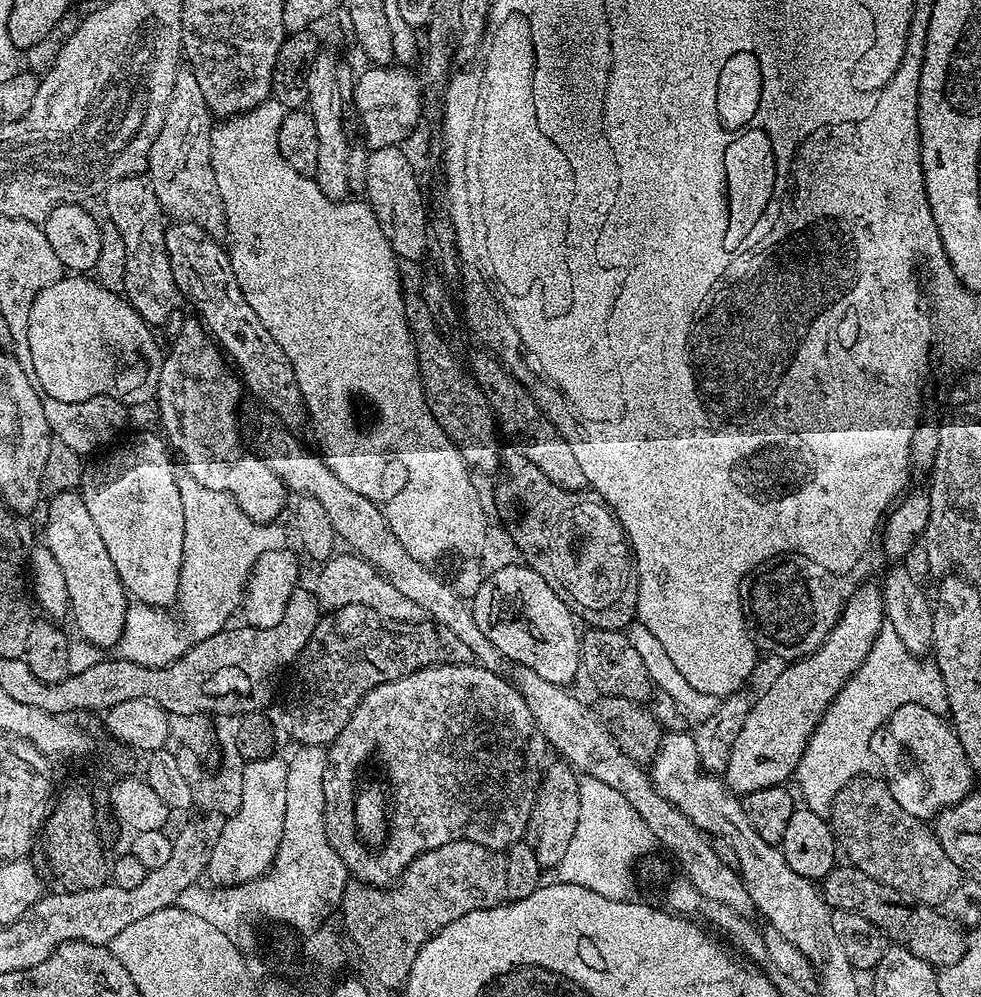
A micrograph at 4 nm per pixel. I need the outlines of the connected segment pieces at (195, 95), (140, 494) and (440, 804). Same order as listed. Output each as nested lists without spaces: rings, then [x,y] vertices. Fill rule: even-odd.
[[[181,67],[174,78],[174,90],[162,130],[156,139],[156,147],[148,156],[147,175],[156,191],[160,208],[177,223],[193,222],[210,237],[227,235],[225,203],[219,193],[212,160],[212,133],[214,117],[202,98],[202,86],[194,78],[192,69]]]
[[[148,432],[129,448],[94,465],[89,472],[87,469],[78,488],[125,589],[135,599],[137,596],[141,605],[163,609],[175,605],[180,595],[186,530],[182,484],[176,481],[171,459],[170,445],[163,435]]]
[[[461,662],[434,664],[397,680],[387,680],[360,699],[346,726],[342,726],[332,743],[327,745],[324,765],[325,830],[349,873],[356,874],[359,870],[362,849],[361,841],[354,835],[354,797],[358,791],[356,775],[375,752],[392,787],[391,828],[386,847],[380,850],[385,852],[365,858],[364,869],[358,876],[361,883],[370,884],[373,888],[391,886],[408,869],[411,860],[438,846],[446,846],[446,842],[451,840],[478,842],[478,846],[504,852],[510,845],[524,839],[530,810],[534,810],[534,798],[540,788],[540,777],[546,767],[544,755],[549,754],[550,745],[522,694],[511,679],[504,678],[501,673],[486,670],[481,664]]]

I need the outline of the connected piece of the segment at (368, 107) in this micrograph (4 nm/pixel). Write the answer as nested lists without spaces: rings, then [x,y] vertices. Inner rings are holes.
[[[368,66],[350,88],[350,100],[356,103],[360,124],[364,127],[363,143],[369,149],[395,148],[421,123],[420,84],[416,76],[404,66]]]

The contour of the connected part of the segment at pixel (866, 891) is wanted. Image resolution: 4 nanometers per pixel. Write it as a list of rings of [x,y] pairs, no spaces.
[[[837,866],[833,868],[830,874],[826,874],[822,881],[822,900],[823,903],[828,903],[827,907],[829,909],[841,908],[842,910],[854,910],[854,914],[862,914],[862,918],[870,918],[870,922],[874,922],[874,926],[878,926],[878,930],[882,930],[885,937],[893,945],[910,950],[910,954],[922,958],[937,970],[949,968],[954,962],[958,962],[958,958],[964,953],[965,933],[963,931],[960,933],[944,917],[947,915],[943,911],[935,908],[927,908],[924,904],[905,902],[891,888],[887,888],[885,884],[879,884],[874,878],[870,878],[870,874],[862,874],[862,870],[858,870],[857,868]]]

